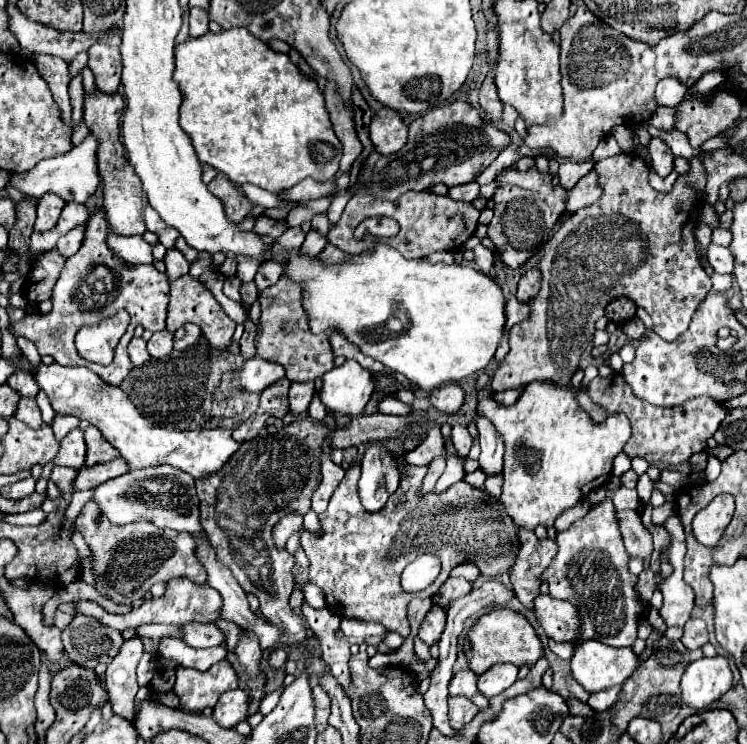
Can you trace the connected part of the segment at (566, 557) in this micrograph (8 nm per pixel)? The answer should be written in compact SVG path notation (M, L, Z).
M609 498L595 504L587 516L575 522L569 530L559 532L555 542L559 544L559 552L551 566L541 574L541 580L549 582L551 596L569 600L573 606L577 606L581 614L577 644L591 638L615 648L633 646L637 640L637 622L641 620L643 606L635 598L633 584L637 582L637 576L629 574L629 554L623 546L615 508Z

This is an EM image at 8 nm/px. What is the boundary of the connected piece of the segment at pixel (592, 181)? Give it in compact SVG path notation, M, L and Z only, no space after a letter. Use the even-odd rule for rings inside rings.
M591 170L587 176L583 176L575 184L575 188L567 190L567 194L569 194L569 198L565 200L567 212L575 212L583 206L589 206L589 204L597 202L599 196L601 196L601 188L597 186L597 174L593 174L593 170Z

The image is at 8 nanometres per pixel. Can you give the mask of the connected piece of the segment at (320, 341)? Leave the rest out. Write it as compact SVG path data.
M283 274L273 286L261 292L259 300L261 300L263 334L257 344L257 356L283 364L287 378L297 380L297 382L317 380L327 370L335 368L335 358L333 358L333 350L329 344L329 336L313 334L309 330L309 320L303 308L303 294L301 294L299 282L293 282L291 278L285 278Z

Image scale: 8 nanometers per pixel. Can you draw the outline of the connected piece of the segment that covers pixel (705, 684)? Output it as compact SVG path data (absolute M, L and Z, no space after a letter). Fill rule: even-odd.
M725 656L699 658L691 662L681 680L683 702L689 708L703 710L731 688L731 670Z

